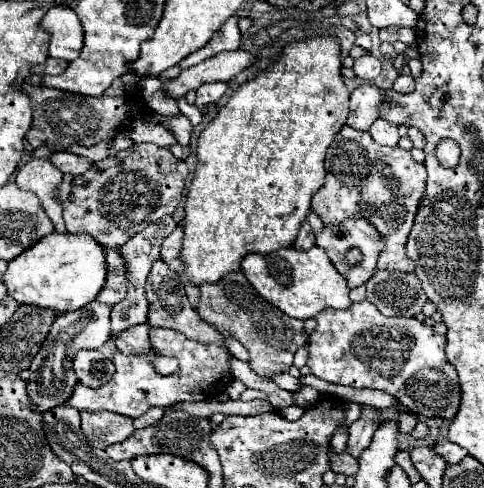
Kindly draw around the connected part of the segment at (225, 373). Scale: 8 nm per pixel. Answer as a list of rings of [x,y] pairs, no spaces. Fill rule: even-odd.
[[[149,329],[149,349],[155,355],[175,357],[181,363],[181,367],[171,375],[161,375],[155,371],[149,355],[123,355],[121,351],[115,351],[111,359],[115,365],[113,379],[107,385],[103,385],[103,389],[87,389],[85,385],[77,385],[67,405],[79,411],[107,409],[127,417],[139,417],[151,407],[169,407],[183,401],[215,399],[235,379],[229,365],[231,355],[217,343],[201,343],[173,329]]]

